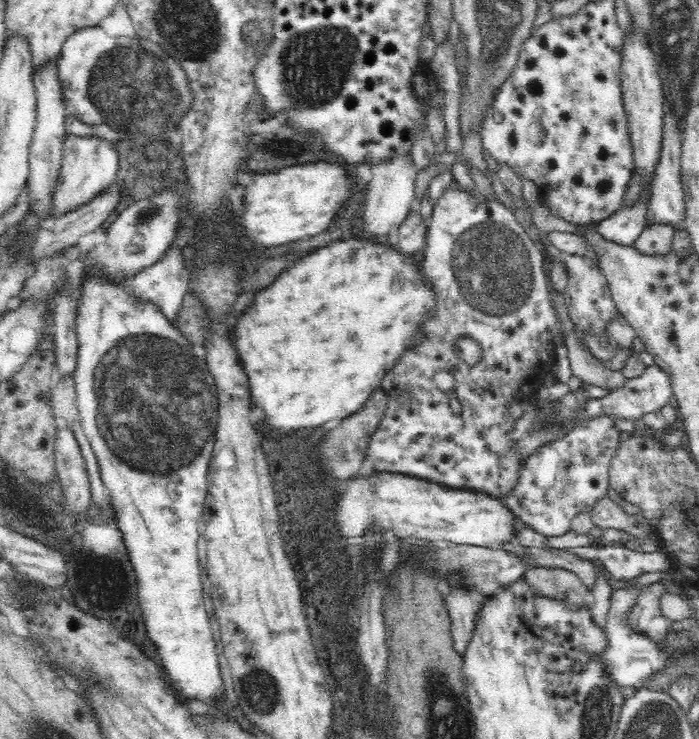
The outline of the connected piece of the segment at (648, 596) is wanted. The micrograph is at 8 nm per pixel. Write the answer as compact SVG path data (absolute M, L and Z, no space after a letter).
M654 581L646 586L638 602L633 606L634 610L630 621L636 629L648 632L658 641L664 640L665 636L674 628L674 621L664 615L662 611L662 598L666 596L668 586L664 582Z

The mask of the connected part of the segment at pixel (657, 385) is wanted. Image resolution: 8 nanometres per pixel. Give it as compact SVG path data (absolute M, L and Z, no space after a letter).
M658 363L649 366L642 376L627 379L621 388L610 391L609 394L601 398L590 400L590 404L586 404L586 410L582 414L582 418L590 418L598 415L608 415L620 420L632 420L638 422L669 406L670 400L674 398L674 385L670 373L663 369Z

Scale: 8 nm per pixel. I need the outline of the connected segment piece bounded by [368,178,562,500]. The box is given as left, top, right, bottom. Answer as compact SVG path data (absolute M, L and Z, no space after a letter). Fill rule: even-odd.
M453 178L452 182L448 182L448 186L436 198L432 220L429 222L427 246L424 264L422 265L424 265L424 271L436 283L436 291L438 291L438 314L436 314L436 318L433 318L430 323L427 323L427 335L424 338L424 342L422 342L422 346L416 348L410 354L404 354L406 358L398 364L396 370L386 380L386 393L390 397L390 400L388 400L388 412L386 412L386 416L384 416L384 420L382 420L382 424L380 424L380 428L376 432L376 436L372 438L368 458L374 462L374 468L379 472L384 471L411 475L418 479L428 480L452 488L486 491L499 499L505 500L508 496L514 494L514 490L520 484L520 479L522 479L522 474L526 468L526 464L528 464L529 458L522 451L518 439L514 437L514 430L516 430L516 424L518 424L519 418L514 415L512 404L522 400L531 400L536 397L538 389L544 384L544 378L546 378L554 364L554 356L556 356L558 345L554 342L554 338L558 334L558 330L562 328L561 321L557 317L550 299L550 259L545 258L545 261L543 259L543 253L546 253L548 257L551 257L551 255L543 247L534 248L530 245L526 237L526 230L516 220L516 216L513 214L513 208L508 208L497 196L486 196L482 194L474 186L472 188L464 188L456 178ZM462 338L469 338L477 342L479 348L481 348L481 359L475 365L469 365L462 357L457 355L456 349L454 349L454 346ZM439 368L452 369L452 373L456 375L456 390L450 395L442 394L436 388L436 385L432 384L432 374ZM452 398L458 402L460 412L454 412L452 410Z

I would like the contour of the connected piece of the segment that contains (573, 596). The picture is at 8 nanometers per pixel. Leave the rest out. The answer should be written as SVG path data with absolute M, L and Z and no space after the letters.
M538 566L526 572L528 583L538 591L556 599L568 599L572 606L583 609L584 596L588 594L579 576L562 567Z

